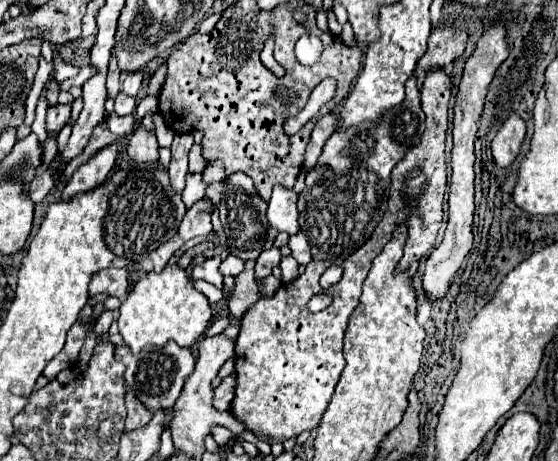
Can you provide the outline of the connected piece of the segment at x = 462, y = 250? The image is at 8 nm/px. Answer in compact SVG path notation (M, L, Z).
M502 22L492 24L484 36L478 40L478 46L474 54L466 60L464 74L458 86L458 96L456 96L456 106L454 106L454 150L452 150L452 176L450 176L450 186L448 186L448 224L444 232L444 240L438 248L432 250L430 258L426 260L426 270L424 270L424 292L432 302L438 302L444 298L450 290L452 278L460 270L464 258L468 256L474 236L472 236L472 216L474 216L474 138L478 130L478 118L482 114L484 98L488 84L494 78L496 68L506 60L508 48L506 48L506 30Z

